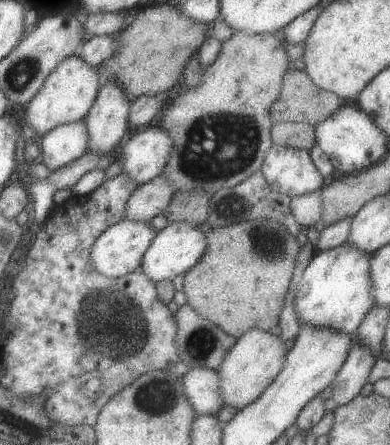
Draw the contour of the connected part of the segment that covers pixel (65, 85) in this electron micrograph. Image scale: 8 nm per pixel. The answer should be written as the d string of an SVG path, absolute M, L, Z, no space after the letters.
M79 55L68 56L45 81L37 96L24 106L25 120L35 132L33 141L40 141L54 128L85 120L100 94L101 75L98 67L91 66Z

